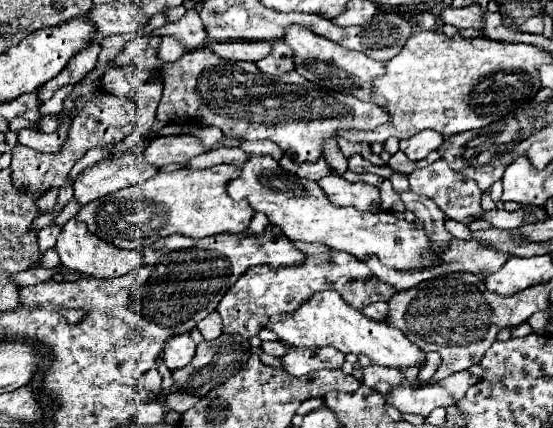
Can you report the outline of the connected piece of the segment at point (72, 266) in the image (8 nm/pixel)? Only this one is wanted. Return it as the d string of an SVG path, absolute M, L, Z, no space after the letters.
M75 218L69 220L59 238L57 238L57 244L55 244L55 250L59 252L59 258L61 258L61 264L71 270L71 272L79 272L79 274L85 274L85 276L91 276L91 278L117 278L117 276L123 276L131 270L135 270L139 264L141 264L141 252L139 250L119 250L115 248L113 244L107 244L103 242L101 238L93 236L83 222L77 222Z

